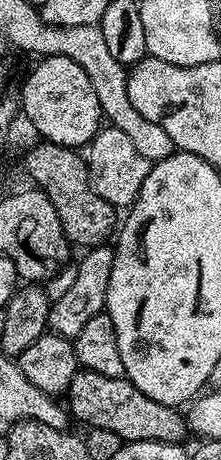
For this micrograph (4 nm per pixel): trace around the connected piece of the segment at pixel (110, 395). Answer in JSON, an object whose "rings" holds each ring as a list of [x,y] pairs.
{"rings":[[[80,370],[72,378],[64,400],[73,419],[75,416],[80,423],[87,424],[90,428],[111,432],[112,435],[119,436],[119,441],[122,442],[155,440],[182,444],[185,436],[188,436],[187,417],[183,413],[181,416],[177,407],[148,398],[148,394],[144,394],[125,378],[104,378],[104,374]]]}

